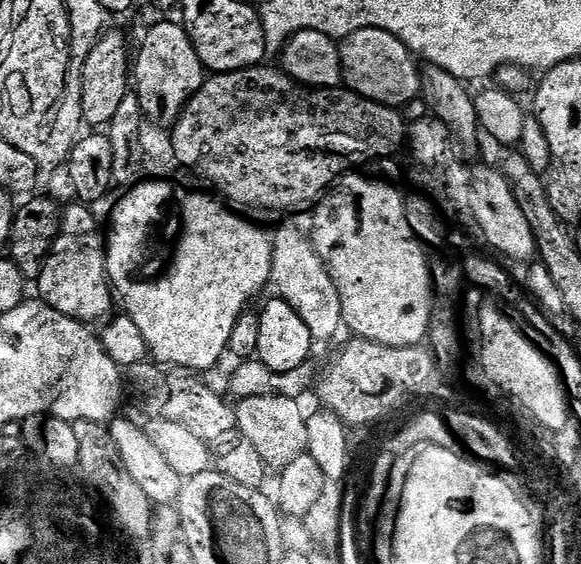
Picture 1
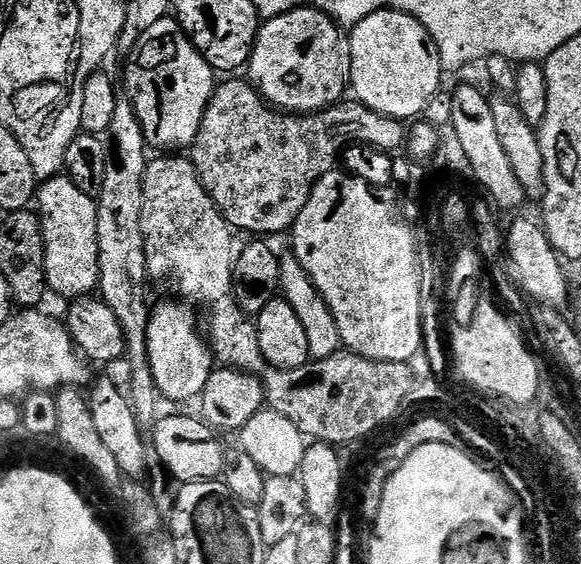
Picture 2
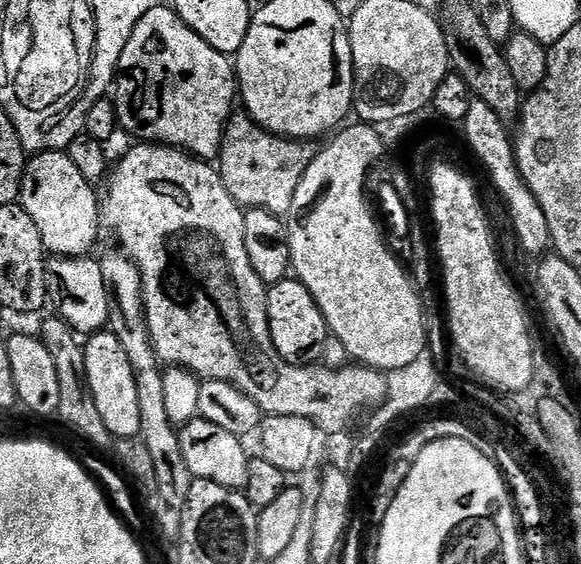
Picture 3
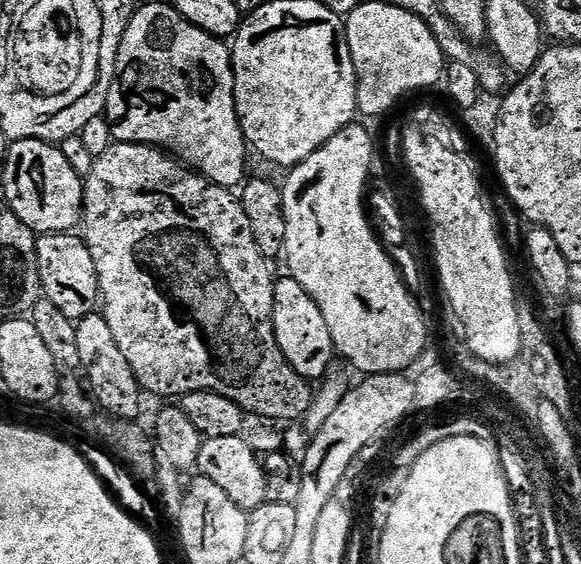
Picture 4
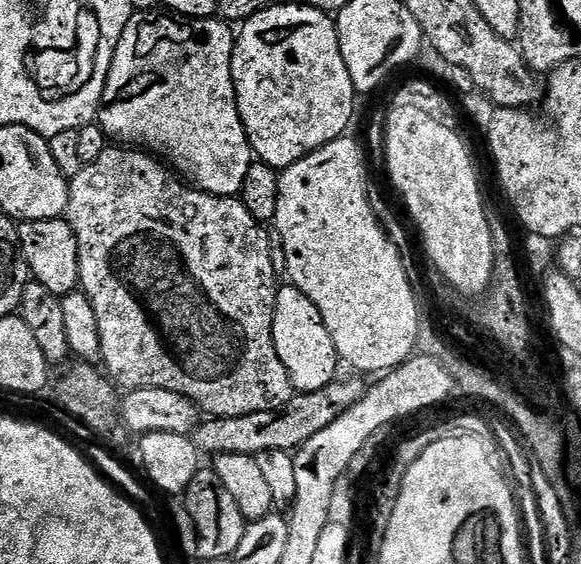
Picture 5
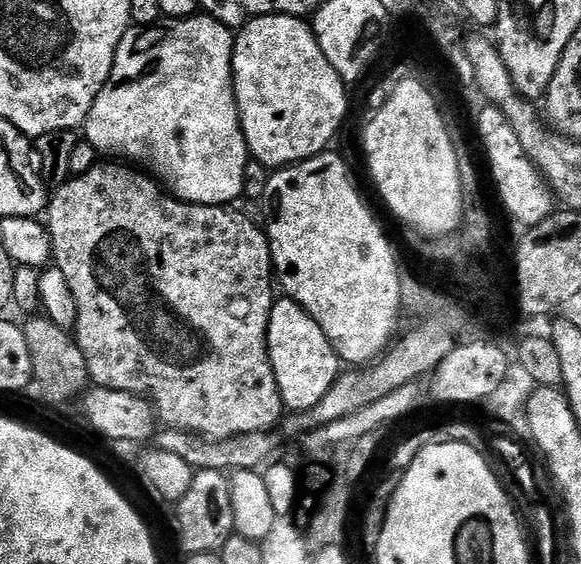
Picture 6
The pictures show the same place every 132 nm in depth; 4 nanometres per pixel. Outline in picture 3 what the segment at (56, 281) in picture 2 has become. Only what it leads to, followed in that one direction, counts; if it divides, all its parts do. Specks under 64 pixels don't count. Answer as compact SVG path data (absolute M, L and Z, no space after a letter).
M65 151L35 153L25 163L20 203L38 227L49 255L75 258L91 253L102 218L100 200L95 192Z

